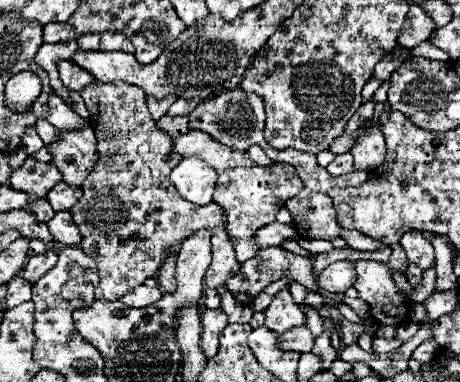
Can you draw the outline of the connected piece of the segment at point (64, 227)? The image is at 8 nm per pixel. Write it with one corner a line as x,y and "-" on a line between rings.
56,212
56,216
48,222
48,230
52,232
52,238
64,246
74,246
82,240
78,228
72,224
70,212

